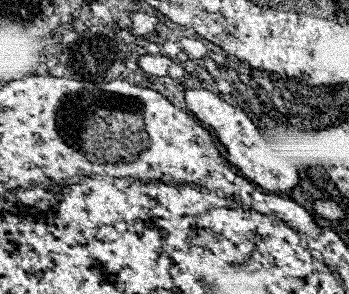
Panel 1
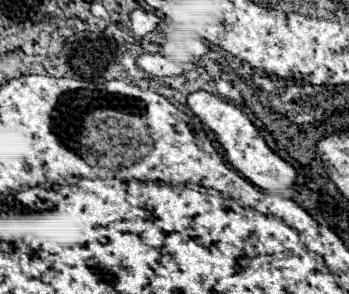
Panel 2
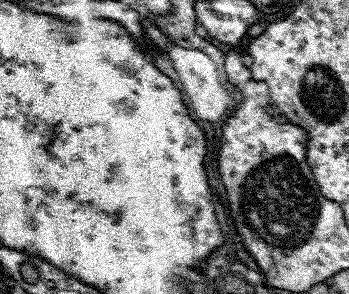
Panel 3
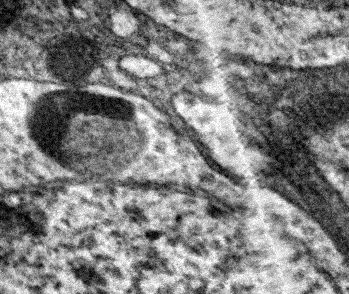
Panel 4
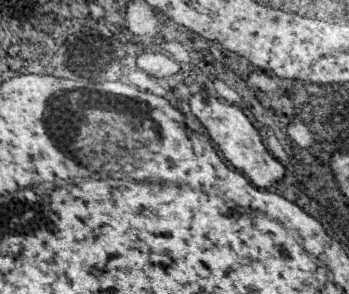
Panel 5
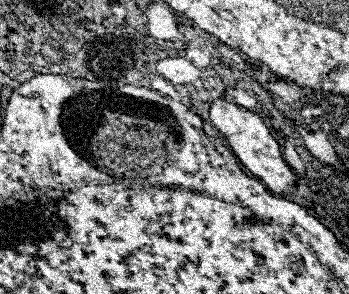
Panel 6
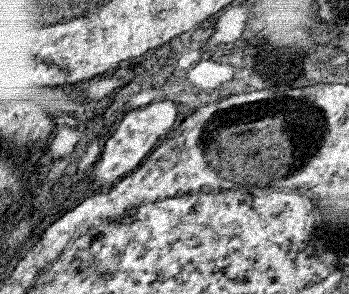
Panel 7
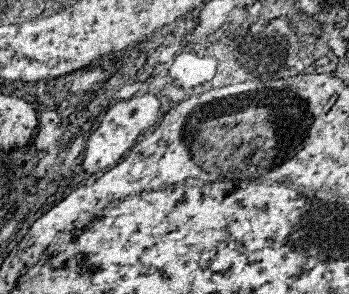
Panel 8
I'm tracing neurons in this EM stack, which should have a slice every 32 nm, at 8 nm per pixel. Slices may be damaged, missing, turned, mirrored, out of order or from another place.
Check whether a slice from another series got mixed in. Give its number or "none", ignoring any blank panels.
3

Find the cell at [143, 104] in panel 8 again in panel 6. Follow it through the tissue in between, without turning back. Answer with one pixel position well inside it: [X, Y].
[250, 139]

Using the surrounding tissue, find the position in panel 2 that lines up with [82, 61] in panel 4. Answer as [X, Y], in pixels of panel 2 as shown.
[100, 58]

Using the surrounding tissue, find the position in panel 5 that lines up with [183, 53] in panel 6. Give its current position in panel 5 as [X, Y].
[161, 48]

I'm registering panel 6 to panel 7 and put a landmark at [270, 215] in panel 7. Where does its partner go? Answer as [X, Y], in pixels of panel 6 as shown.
[110, 208]

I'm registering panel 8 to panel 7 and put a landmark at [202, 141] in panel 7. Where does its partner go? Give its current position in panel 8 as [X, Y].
[185, 133]

